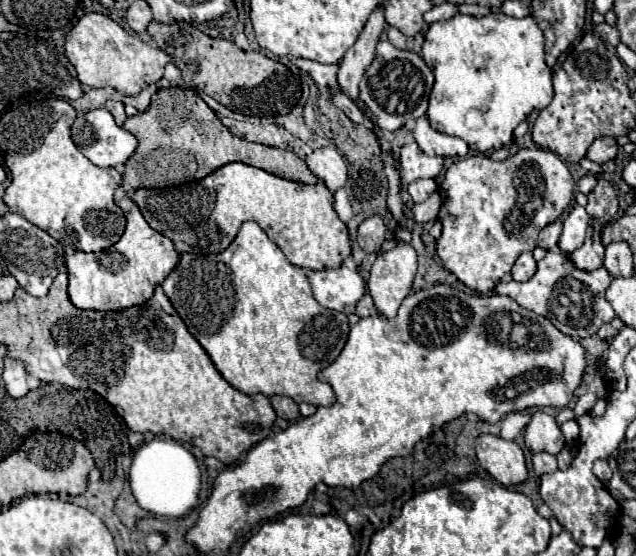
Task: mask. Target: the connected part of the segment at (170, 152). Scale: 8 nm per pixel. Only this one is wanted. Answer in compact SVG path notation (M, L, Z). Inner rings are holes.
M163 88L163 90L157 90L151 96L149 108L143 114L127 118L123 128L127 132L131 132L139 142L135 154L125 164L125 174L123 174L121 184L127 192L137 190L137 188L165 188L165 186L177 186L177 184L183 184L183 182L191 182L191 180L201 180L201 178L209 176L211 172L215 172L217 168L221 168L229 162L243 162L243 164L261 168L269 174L281 176L285 180L293 180L293 182L301 182L301 184L317 184L317 176L313 176L313 172L309 172L307 164L295 152L279 150L279 148L265 146L265 144L247 142L245 138L233 136L227 130L227 126L221 124L221 120L215 116L215 112L203 102L203 98L191 88Z

